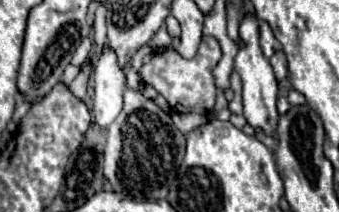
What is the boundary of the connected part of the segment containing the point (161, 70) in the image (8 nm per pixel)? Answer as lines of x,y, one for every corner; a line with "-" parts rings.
204,37
196,57
190,61
180,57
174,49
154,53
150,63
144,63
140,67
140,79
142,79
142,83
152,85
156,91
160,91
172,109
176,107
180,111
192,111
192,113
206,115
206,113
210,113
210,109
214,107
214,101
216,101
216,85
214,85
212,69
216,67
220,57
222,57
222,51
220,51
218,41
212,37

